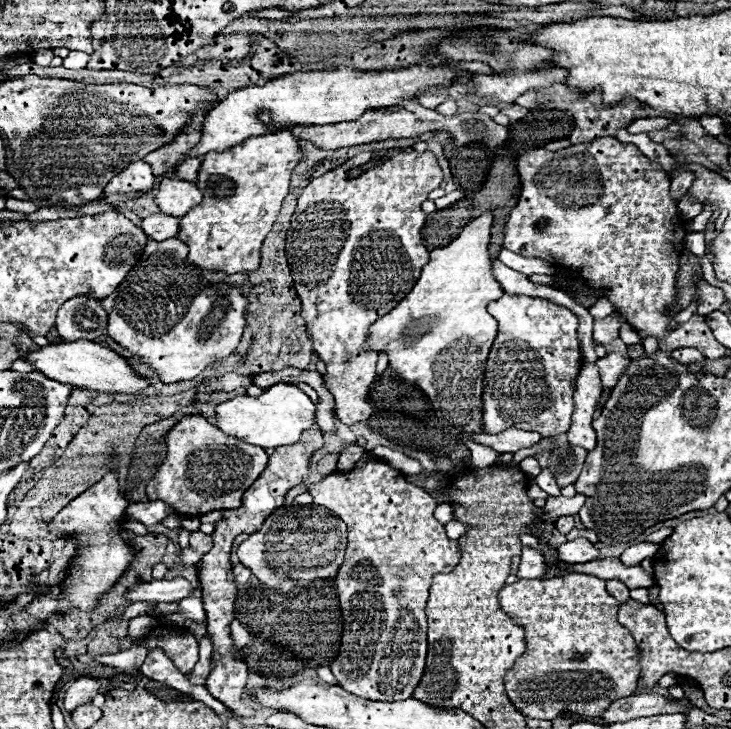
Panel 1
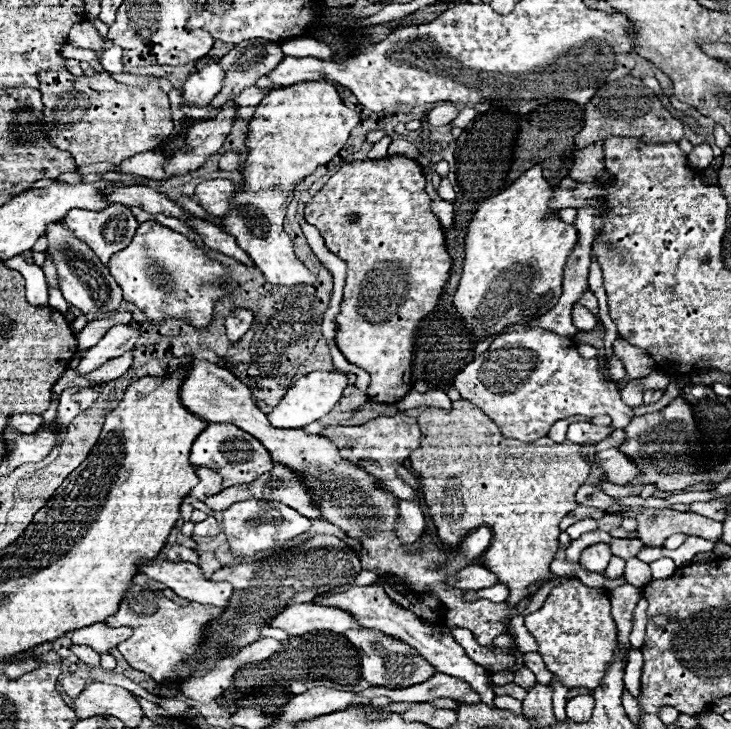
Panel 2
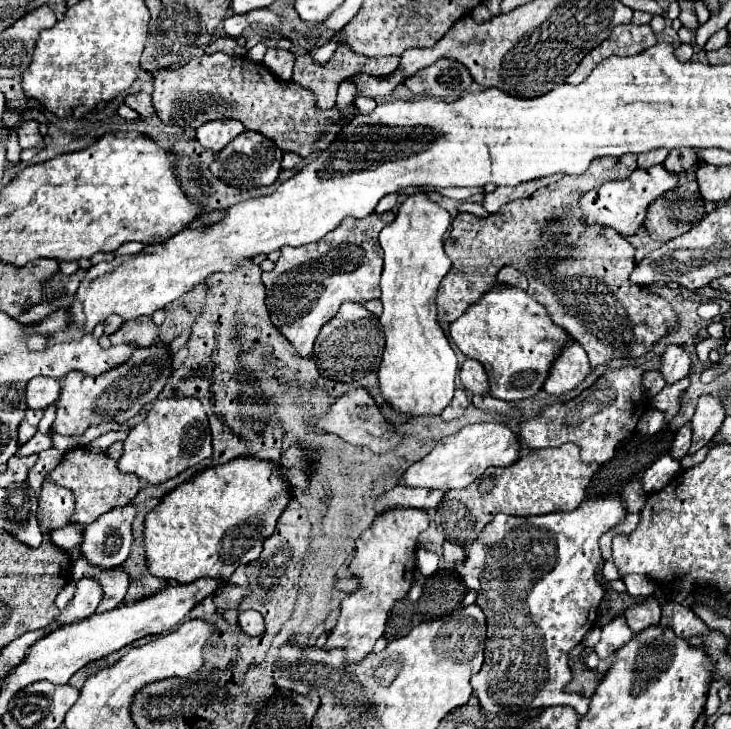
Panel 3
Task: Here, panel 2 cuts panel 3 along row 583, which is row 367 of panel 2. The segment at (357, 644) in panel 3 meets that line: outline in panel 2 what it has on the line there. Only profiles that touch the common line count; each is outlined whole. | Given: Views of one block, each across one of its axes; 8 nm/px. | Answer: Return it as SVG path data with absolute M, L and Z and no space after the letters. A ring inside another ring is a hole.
M404 156L354 160L344 164L326 182L326 186L310 198L304 210L306 222L320 230L330 252L348 264L344 298L336 318L336 344L350 364L356 364L370 374L372 380L368 386L368 400L372 402L392 404L412 390L410 374L414 340L418 336L420 322L436 308L452 266L440 222L430 208L432 200L424 188L424 170L416 160Z

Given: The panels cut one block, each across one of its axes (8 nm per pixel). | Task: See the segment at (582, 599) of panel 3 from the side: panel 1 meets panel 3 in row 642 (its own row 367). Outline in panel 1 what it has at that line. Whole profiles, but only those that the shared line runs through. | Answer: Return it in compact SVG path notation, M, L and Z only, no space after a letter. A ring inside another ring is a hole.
M502 294L502 298L488 304L488 312L498 322L498 334L484 372L484 432L498 434L508 428L520 428L538 432L542 438L564 434L570 430L572 404L572 378L580 372L580 350L578 350L578 316L568 308L552 304L536 296Z

